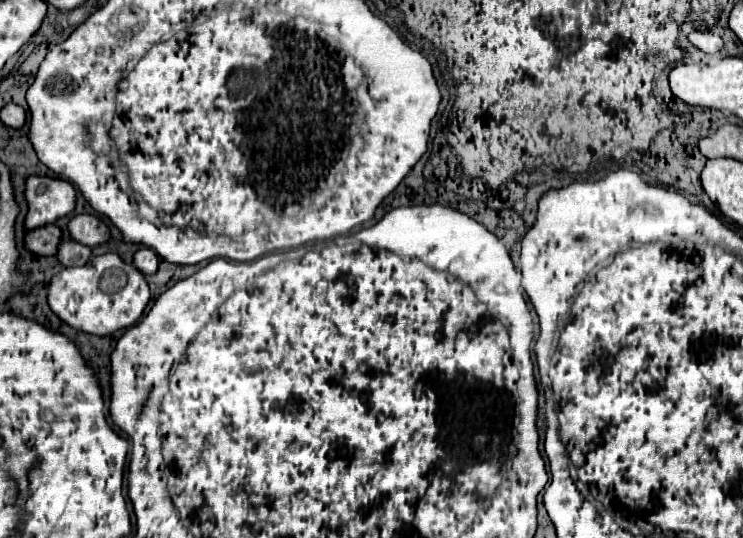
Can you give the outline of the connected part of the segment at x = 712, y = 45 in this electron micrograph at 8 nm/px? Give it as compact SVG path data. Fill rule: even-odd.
M694 30L688 38L696 48L700 48L702 52L708 52L708 54L716 54L724 46L724 40L716 34L700 34L698 30Z

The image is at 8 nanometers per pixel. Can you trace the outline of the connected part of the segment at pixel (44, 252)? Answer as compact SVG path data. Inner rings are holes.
M46 224L36 230L28 230L26 248L40 256L54 256L62 240L62 230L56 224Z

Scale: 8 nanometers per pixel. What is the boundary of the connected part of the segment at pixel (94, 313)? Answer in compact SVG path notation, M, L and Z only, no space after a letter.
M114 252L92 256L88 264L80 268L64 268L50 280L48 288L48 304L52 312L68 326L96 336L106 336L136 324L142 318L148 300L150 288L144 274L122 262L122 258Z

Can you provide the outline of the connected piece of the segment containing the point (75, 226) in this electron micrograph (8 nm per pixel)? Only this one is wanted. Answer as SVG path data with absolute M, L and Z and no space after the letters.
M92 214L74 216L68 224L68 230L74 240L78 240L90 248L96 248L110 240L110 228L100 218L92 216Z

